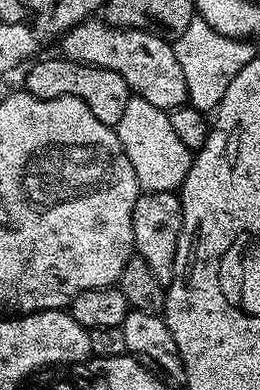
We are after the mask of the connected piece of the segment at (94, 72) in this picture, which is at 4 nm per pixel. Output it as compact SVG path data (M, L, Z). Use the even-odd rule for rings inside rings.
M63 57L44 58L37 58L27 68L29 71L24 75L23 90L39 99L78 97L78 101L86 101L90 113L94 113L102 125L115 129L118 121L122 121L122 113L126 113L126 105L134 97L134 92L126 85L126 81L122 81L114 69L102 69L92 63L79 63Z

